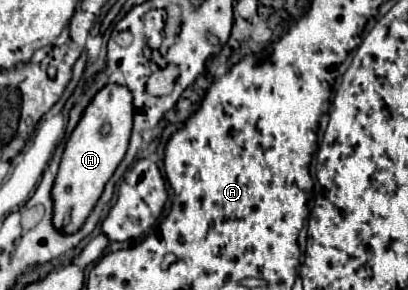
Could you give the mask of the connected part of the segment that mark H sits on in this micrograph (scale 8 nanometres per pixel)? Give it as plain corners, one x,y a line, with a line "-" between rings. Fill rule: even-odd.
107,83
103,89
95,93
91,103
85,107
77,127
69,135
63,151
63,159
59,165
59,173
53,185
53,225
55,229
61,229
63,233
75,233
85,217
91,213
93,205
97,203
97,197
101,195
101,189
125,157
131,129
133,129
133,95
127,89
127,85
-
103,125
111,125
109,135
103,135

